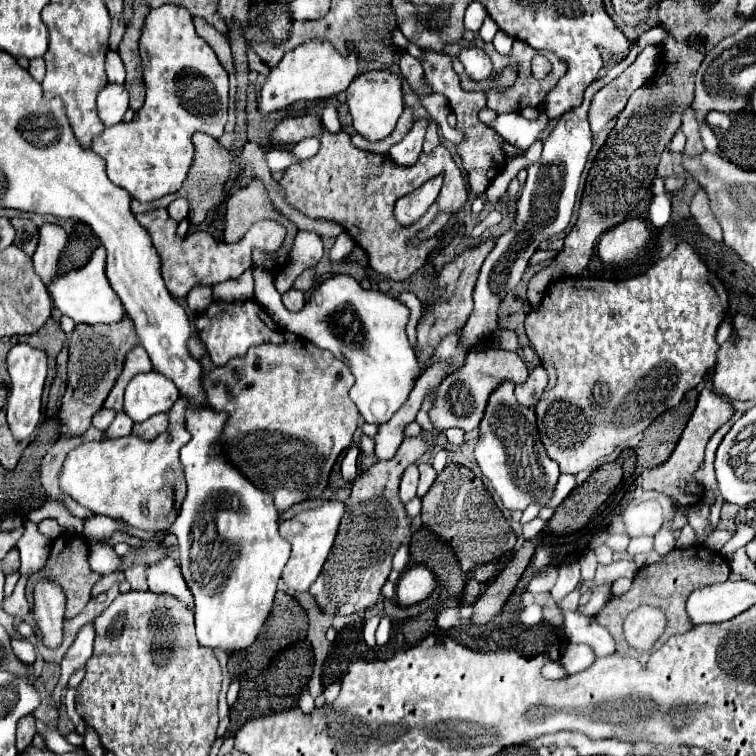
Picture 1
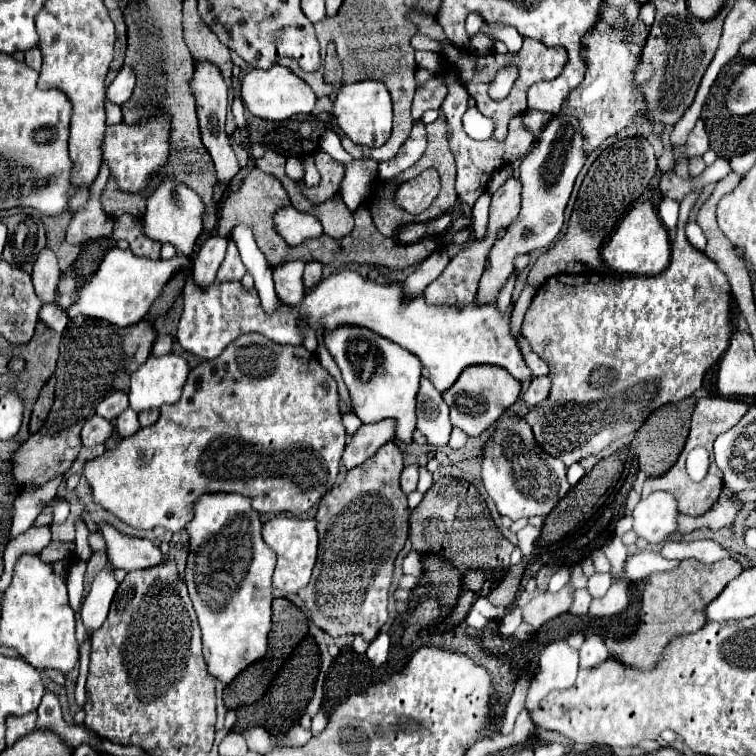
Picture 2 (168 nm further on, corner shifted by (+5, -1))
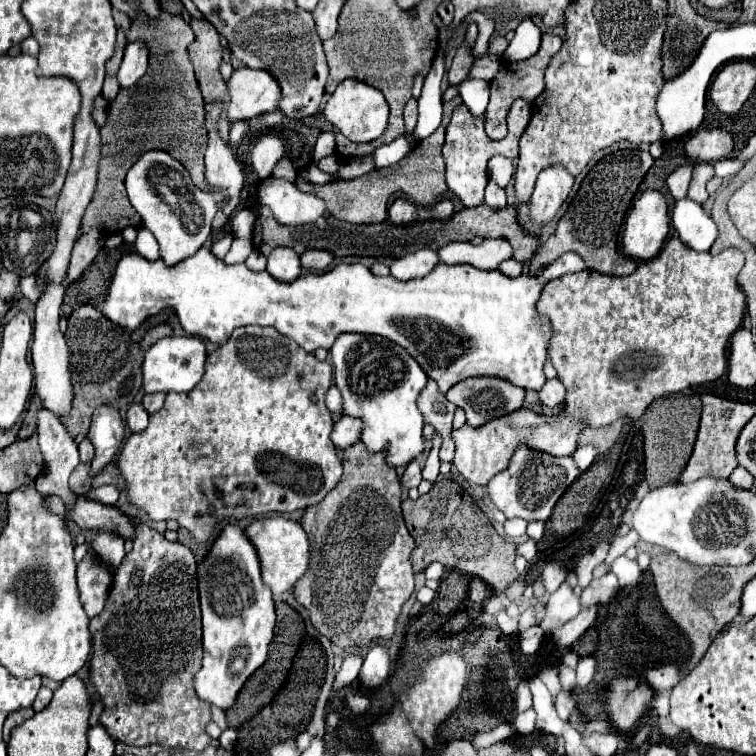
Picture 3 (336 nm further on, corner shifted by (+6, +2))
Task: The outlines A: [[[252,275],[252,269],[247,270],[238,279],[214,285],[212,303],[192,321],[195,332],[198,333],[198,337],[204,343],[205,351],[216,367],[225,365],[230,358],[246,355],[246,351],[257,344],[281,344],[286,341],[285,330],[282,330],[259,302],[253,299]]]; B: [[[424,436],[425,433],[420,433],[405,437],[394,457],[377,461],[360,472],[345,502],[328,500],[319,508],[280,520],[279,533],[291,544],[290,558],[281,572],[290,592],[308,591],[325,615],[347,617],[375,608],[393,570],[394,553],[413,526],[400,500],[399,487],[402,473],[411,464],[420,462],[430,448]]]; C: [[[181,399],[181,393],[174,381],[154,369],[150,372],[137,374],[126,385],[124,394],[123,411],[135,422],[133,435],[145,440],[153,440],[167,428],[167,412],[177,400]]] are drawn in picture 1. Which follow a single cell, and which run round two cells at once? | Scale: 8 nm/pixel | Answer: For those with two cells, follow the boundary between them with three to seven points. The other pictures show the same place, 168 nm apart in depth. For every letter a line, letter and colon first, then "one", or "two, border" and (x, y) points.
A: two, border (252, 299), (232, 301), (213, 301)
B: two, border (343, 502), (344, 515), (338, 524), (333, 543), (317, 578), (309, 586), (308, 590)
C: two, border (166, 413), (160, 412), (135, 423)

